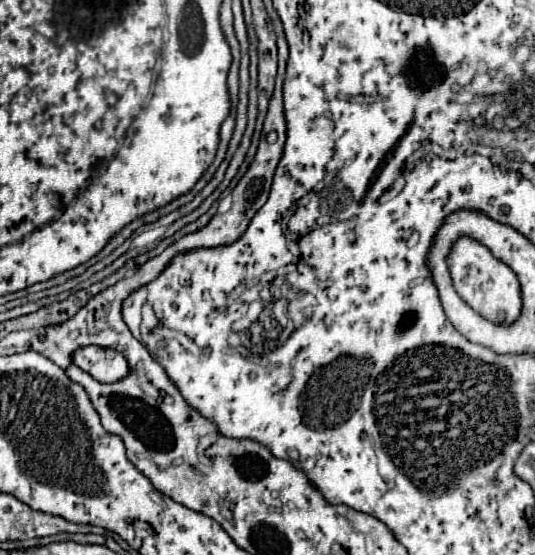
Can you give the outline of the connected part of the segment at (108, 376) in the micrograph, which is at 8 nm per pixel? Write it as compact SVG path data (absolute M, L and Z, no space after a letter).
M85 346L73 354L73 362L103 384L119 382L129 376L129 364L125 356L111 348Z

